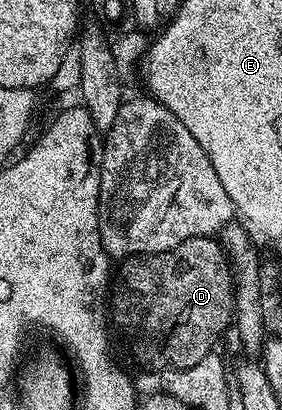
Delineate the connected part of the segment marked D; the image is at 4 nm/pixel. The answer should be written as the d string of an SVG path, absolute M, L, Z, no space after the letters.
M197 236L196 238L188 238L188 242L180 242L180 246L176 246L175 248L173 248L172 250L168 250L167 252L152 252L145 256L127 256L119 264L122 265L120 265L119 268L117 265L116 279L113 281L112 291L109 293L108 296L108 312L109 315L112 317L113 327L116 329L116 332L116 327L118 327L119 334L122 335L124 339L126 339L126 344L128 347L130 347L130 352L132 355L134 355L134 360L136 363L143 364L143 366L146 368L151 368L151 370L154 371L155 374L161 374L171 368L187 368L188 366L196 366L196 362L200 362L200 358L209 356L215 351L214 343L216 343L217 340L225 334L226 327L231 327L234 318L234 274L230 270L230 259L226 257L226 252L224 251L224 249L222 249L221 243L219 243L219 241L215 239L214 236Z

